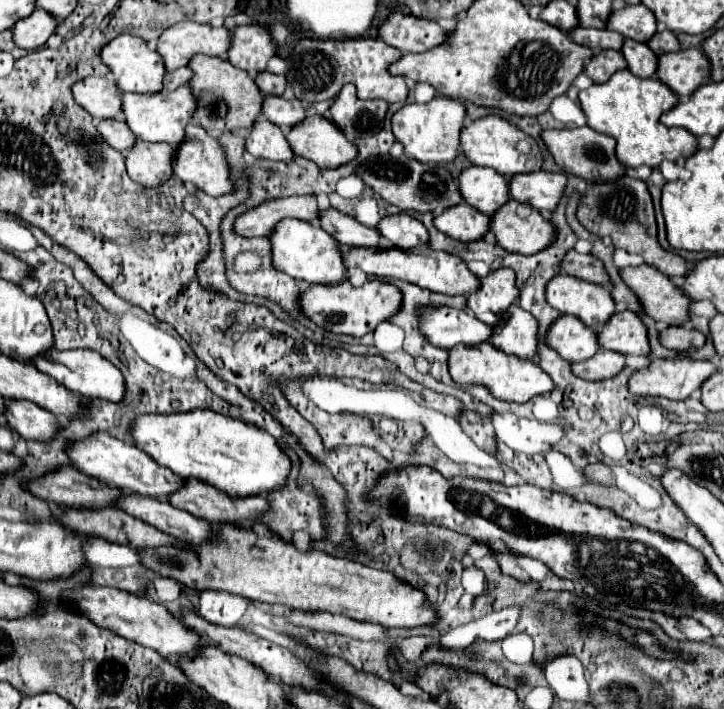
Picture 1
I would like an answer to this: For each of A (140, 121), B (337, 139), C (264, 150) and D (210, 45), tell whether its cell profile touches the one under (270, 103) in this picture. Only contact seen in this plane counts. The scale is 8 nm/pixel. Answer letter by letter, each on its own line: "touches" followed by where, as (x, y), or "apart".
A: apart
B: touches (295, 125)
C: touches (272, 122)
D: apart

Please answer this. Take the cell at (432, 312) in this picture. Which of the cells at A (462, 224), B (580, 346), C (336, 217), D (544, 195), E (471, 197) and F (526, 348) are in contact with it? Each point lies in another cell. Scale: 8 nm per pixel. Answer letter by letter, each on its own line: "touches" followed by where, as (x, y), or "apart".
A: apart
B: apart
C: apart
D: apart
E: apart
F: touches (490, 333)

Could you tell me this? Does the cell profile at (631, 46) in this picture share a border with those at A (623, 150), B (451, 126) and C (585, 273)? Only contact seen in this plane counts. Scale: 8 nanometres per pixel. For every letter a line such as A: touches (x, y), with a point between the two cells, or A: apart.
A: touches (638, 76)
B: apart
C: apart

